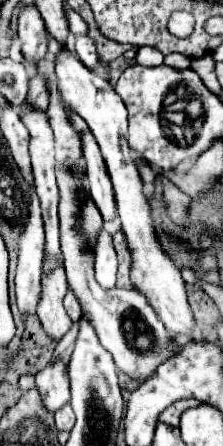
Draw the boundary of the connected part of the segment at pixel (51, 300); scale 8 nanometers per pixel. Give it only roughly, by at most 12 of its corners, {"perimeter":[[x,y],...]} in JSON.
{"perimeter":[[65,270],[43,276],[37,316],[51,340],[73,326],[63,308]]}

